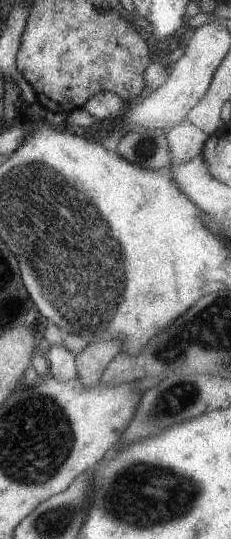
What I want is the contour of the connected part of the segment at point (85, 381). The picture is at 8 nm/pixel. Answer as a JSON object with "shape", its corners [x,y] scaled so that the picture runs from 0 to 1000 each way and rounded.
{"shape":[[[524,629],[377,636],[355,653],[325,660],[333,701],[359,718],[403,718],[429,709],[446,683],[524,649]]]}

